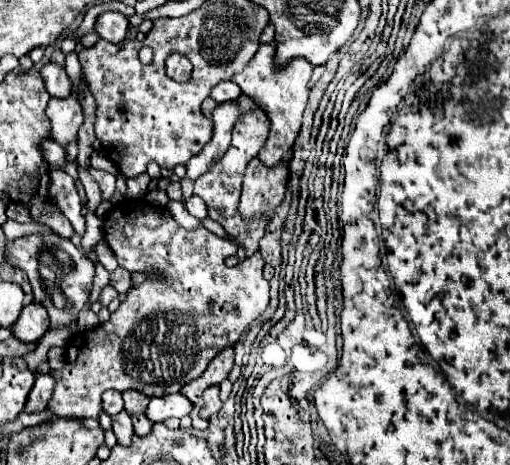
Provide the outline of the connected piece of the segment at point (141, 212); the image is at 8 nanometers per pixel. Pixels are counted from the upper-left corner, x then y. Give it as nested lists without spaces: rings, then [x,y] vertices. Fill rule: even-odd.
[[[121,200],[111,206],[103,222],[105,242],[115,252],[119,266],[129,272],[165,272],[165,280],[153,280],[145,276],[145,282],[131,288],[121,300],[119,308],[111,312],[111,318],[91,330],[79,332],[71,338],[65,348],[65,366],[61,370],[49,370],[55,378],[53,396],[49,410],[55,416],[67,418],[97,418],[101,408],[101,394],[107,388],[129,390],[139,388],[147,396],[161,396],[179,392],[189,380],[199,378],[209,360],[225,346],[233,346],[241,332],[257,320],[269,304],[269,282],[263,278],[263,258],[255,252],[233,268],[225,266],[225,240],[219,240],[207,228],[185,230],[181,228],[171,212],[163,206]]]

